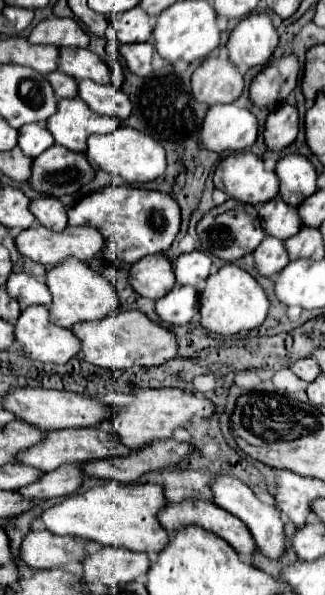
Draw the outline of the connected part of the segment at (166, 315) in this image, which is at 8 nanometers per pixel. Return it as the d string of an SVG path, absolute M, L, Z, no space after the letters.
M176 285L166 297L156 301L156 313L170 325L186 325L196 317L198 291L190 285Z

